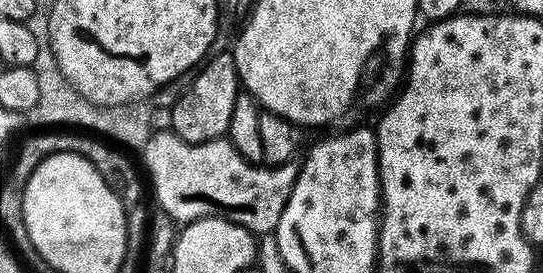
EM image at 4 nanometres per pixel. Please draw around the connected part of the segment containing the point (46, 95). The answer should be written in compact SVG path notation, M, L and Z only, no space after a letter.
M47 43L41 44L38 59L34 59L34 63L30 67L34 71L34 75L38 75L38 103L30 114L31 120L34 119L40 124L37 126L75 127L80 131L91 131L93 134L103 135L109 142L115 143L125 150L143 150L144 144L153 134L150 127L152 109L147 104L95 105L90 103L90 99L78 95L78 91L74 91L72 84L62 75L52 54L52 47Z

